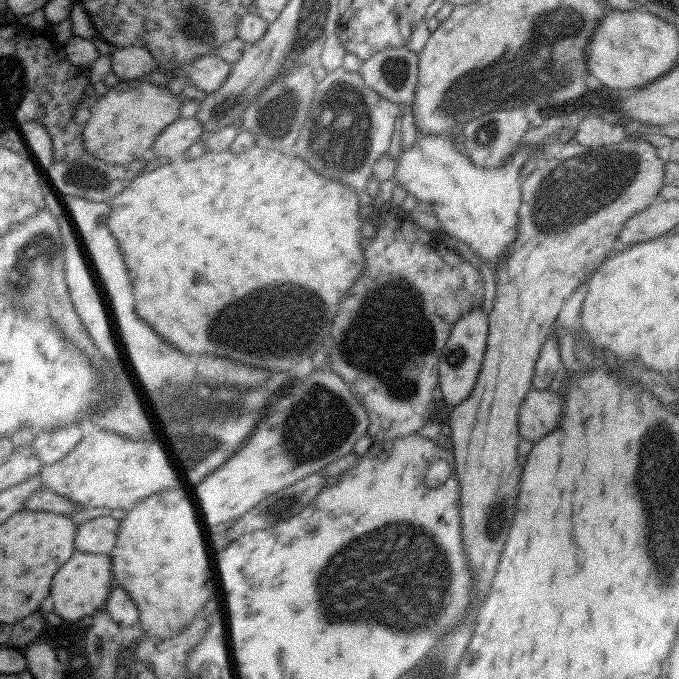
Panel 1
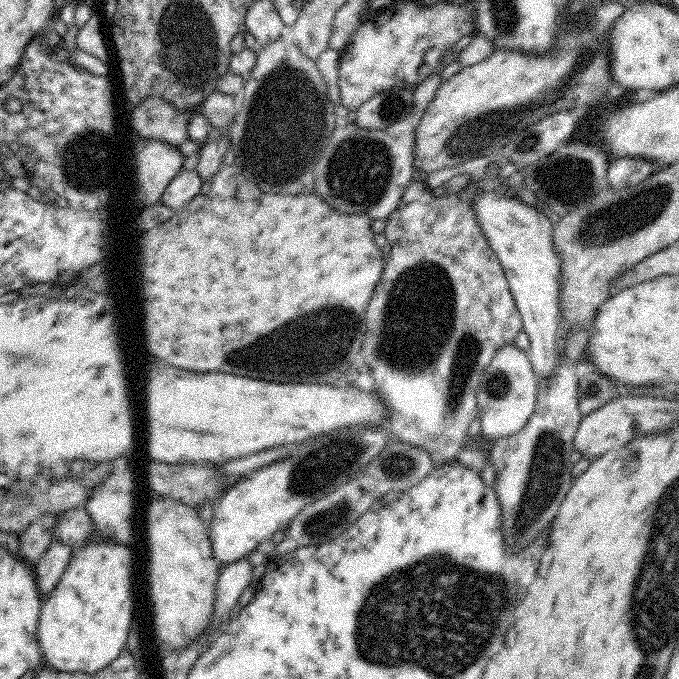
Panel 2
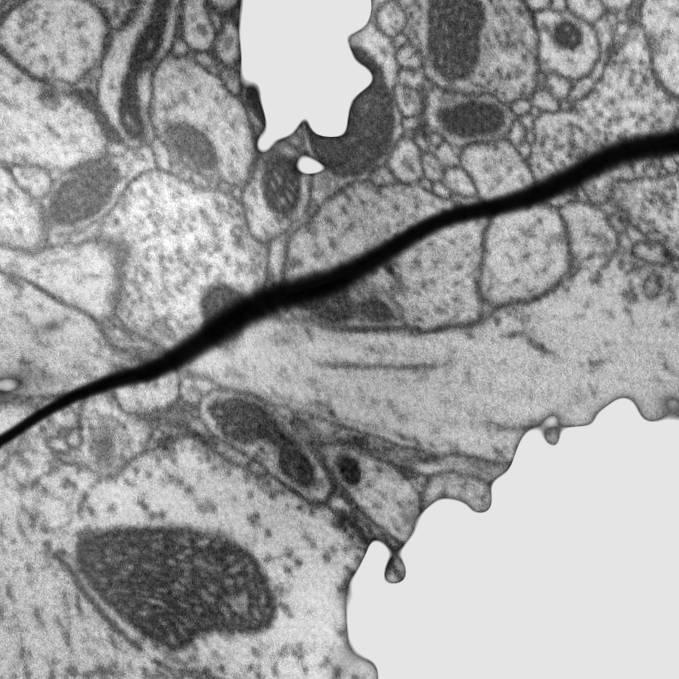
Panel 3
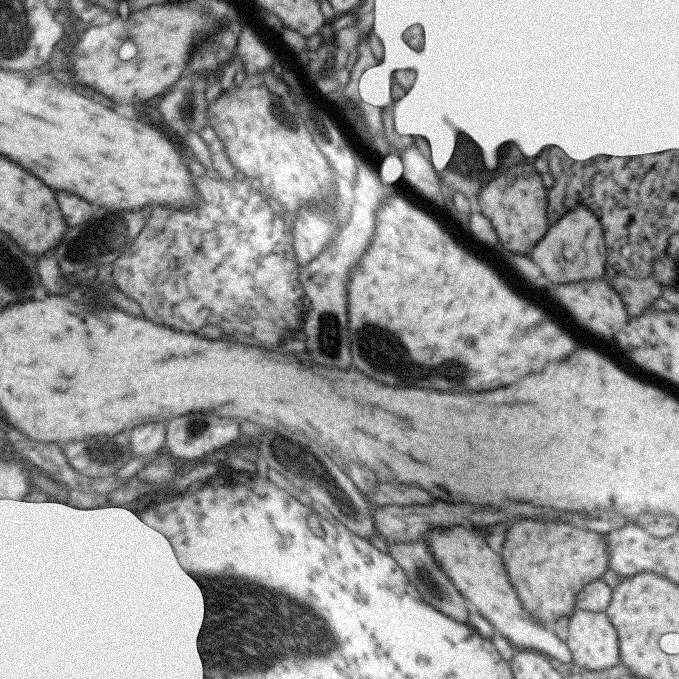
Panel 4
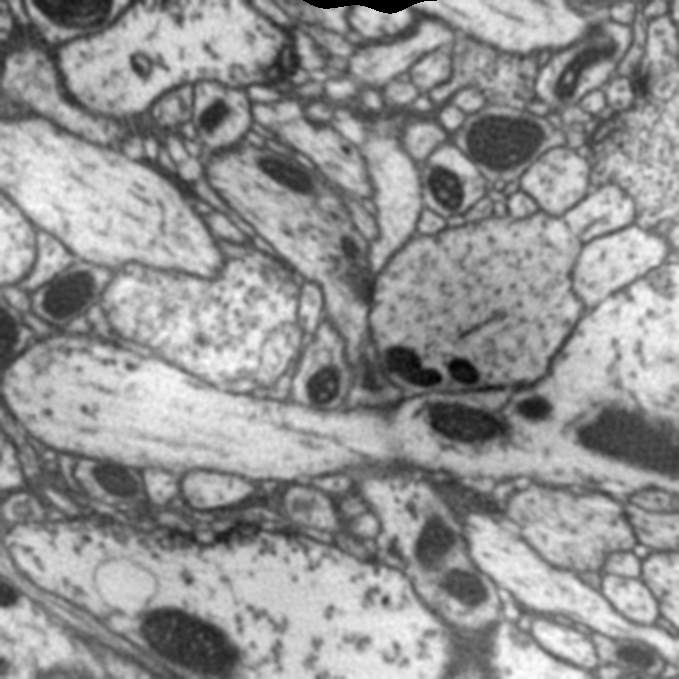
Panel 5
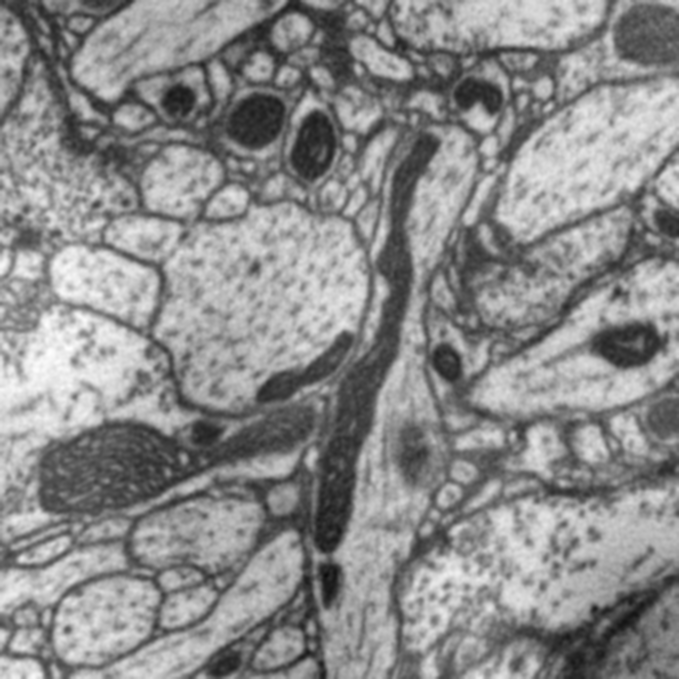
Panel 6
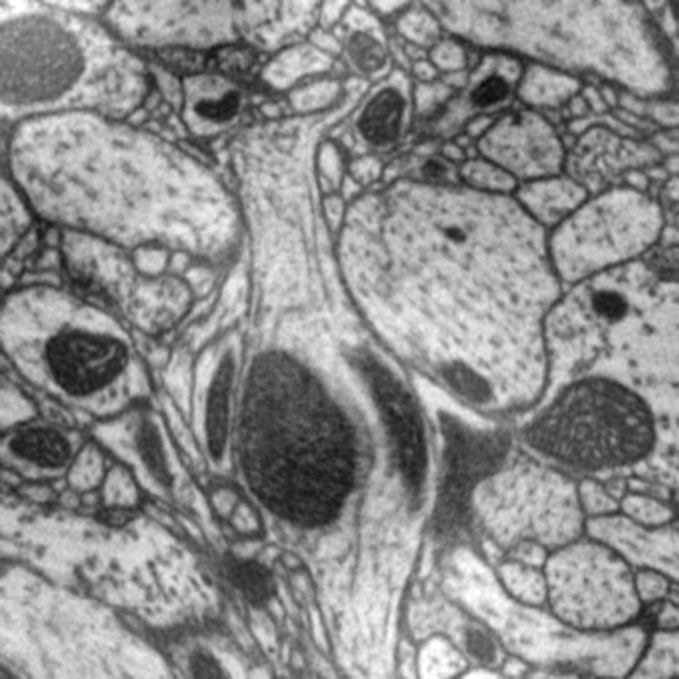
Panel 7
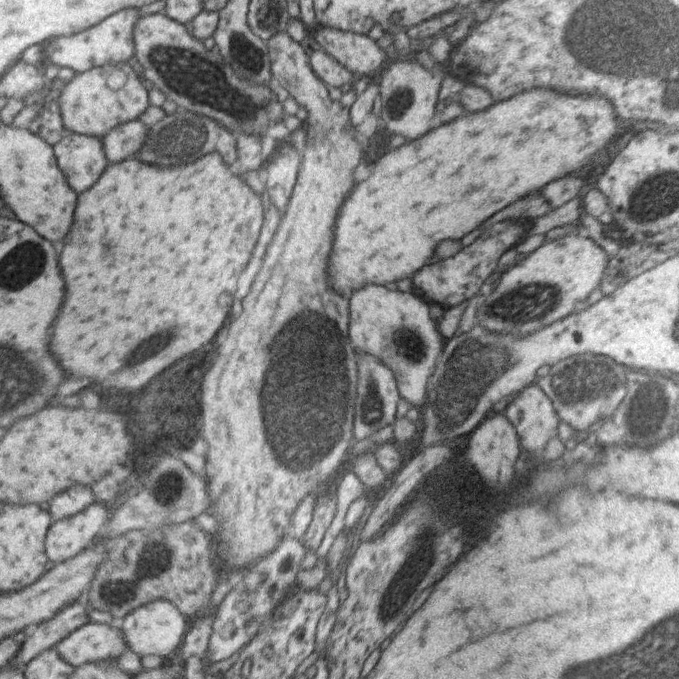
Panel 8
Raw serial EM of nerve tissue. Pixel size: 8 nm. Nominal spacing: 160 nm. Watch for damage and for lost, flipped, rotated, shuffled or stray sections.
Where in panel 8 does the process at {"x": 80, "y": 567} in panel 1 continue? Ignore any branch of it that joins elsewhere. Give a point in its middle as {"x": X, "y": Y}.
{"x": 67, "y": 538}

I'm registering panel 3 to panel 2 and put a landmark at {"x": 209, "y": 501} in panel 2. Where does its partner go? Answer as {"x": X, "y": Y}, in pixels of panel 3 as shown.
{"x": 411, "y": 480}

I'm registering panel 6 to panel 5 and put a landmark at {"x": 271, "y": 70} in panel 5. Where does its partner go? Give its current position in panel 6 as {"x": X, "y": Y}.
{"x": 423, "y": 35}

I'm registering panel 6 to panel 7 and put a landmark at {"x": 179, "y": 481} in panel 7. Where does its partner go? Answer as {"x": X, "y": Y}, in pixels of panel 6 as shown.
{"x": 524, "y": 464}

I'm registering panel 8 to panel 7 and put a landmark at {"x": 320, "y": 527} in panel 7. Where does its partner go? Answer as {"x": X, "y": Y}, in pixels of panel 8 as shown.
{"x": 290, "y": 465}

